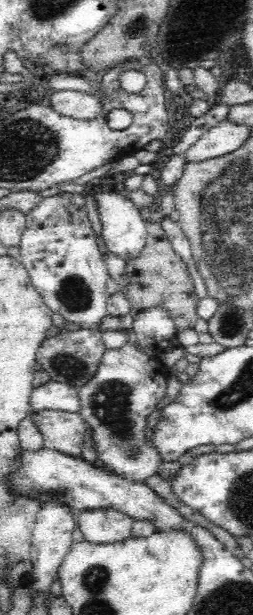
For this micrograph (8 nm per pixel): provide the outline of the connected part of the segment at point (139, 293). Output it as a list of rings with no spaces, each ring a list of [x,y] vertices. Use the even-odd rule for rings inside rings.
[[[155,218],[147,223],[148,239],[142,251],[136,257],[125,259],[123,294],[129,299],[131,310],[124,317],[106,315],[102,325],[97,329],[101,333],[132,329],[134,319],[140,313],[154,309],[154,307],[165,309],[165,313],[172,318],[173,325],[178,332],[193,329],[199,319],[197,305],[200,297],[196,295],[193,278],[187,269],[188,265],[172,247],[164,229],[160,227],[160,219]]]

